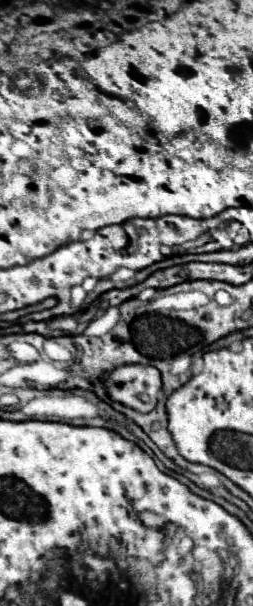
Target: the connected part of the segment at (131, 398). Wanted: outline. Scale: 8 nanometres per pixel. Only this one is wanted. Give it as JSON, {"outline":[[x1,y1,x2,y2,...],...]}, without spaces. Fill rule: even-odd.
{"outline":[[126,364,102,374,102,384,112,400,138,412,152,412,162,390,162,376,154,366]]}

